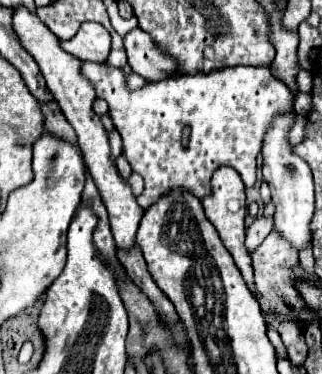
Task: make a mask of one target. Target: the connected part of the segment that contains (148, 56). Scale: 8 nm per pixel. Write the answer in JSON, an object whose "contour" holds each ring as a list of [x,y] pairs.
{"contour":[[[139,27],[125,35],[125,49],[131,69],[147,81],[161,81],[175,73],[175,61],[161,53],[153,39]]]}

